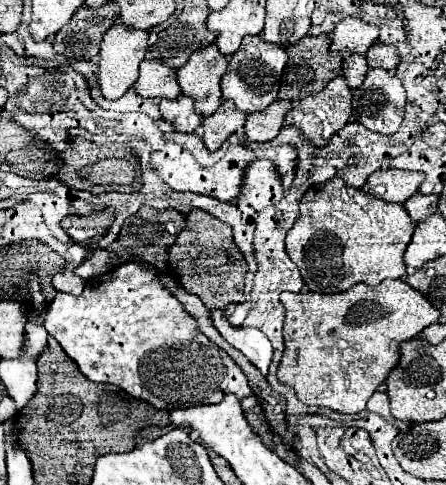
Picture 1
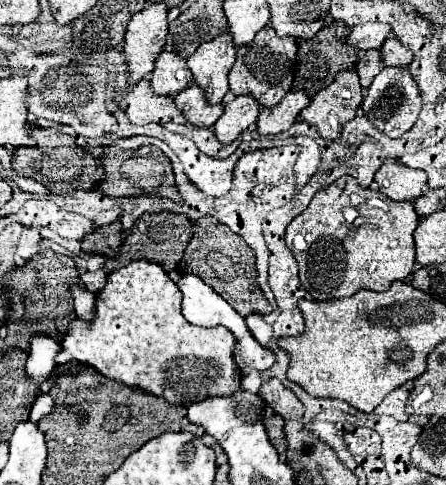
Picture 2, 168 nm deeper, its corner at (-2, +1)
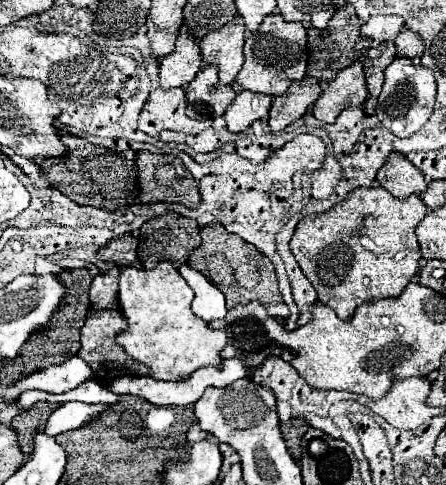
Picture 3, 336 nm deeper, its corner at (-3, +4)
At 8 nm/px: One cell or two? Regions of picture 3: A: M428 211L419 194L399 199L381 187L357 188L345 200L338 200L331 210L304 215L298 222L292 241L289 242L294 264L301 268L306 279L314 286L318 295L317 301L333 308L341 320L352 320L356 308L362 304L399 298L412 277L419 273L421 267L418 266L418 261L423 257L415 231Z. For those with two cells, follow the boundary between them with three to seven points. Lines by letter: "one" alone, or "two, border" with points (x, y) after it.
A: one

